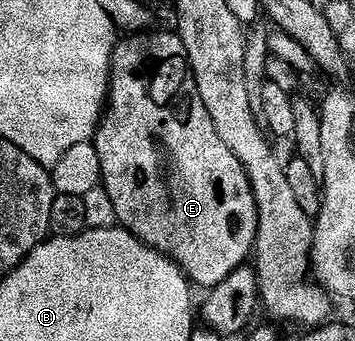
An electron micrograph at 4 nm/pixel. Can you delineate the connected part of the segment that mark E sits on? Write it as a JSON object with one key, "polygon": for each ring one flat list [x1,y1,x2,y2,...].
{"polygon":[[146,31,126,36,124,39,118,40,117,48,113,51,113,64,109,71,107,108,95,134,99,163,103,163,101,183,107,191,107,195,111,195,111,203,115,203,118,226,126,229,128,233,134,233,144,245,149,245,151,248,159,250,163,256,171,258,185,272,186,277,194,286,202,285,202,290,208,291,219,283,223,283,223,279,227,279,227,275,242,268,248,262,245,261,248,257,250,260,257,243,257,224,259,223,257,204,243,163,239,163,239,159,235,159,231,147,227,147,227,143,223,143,223,139,219,139,219,135,215,131,215,123,211,123,211,115,207,115,207,107,203,107,203,99,199,95,197,81,193,78,193,68,189,65,189,58,185,56,185,48,180,36,173,31,170,33,157,32]]}

